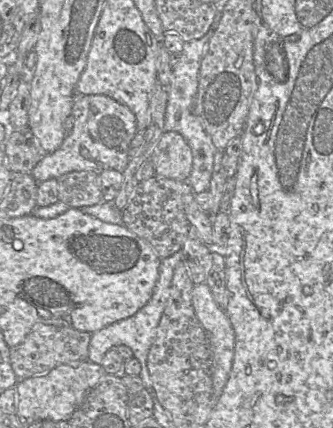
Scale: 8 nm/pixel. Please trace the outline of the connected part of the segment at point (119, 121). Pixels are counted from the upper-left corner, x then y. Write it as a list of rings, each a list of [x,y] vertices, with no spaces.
[[[75,94],[72,116],[73,128],[57,150],[45,154],[37,163],[31,172],[33,178],[40,183],[73,171],[101,173],[111,169],[123,172],[130,159],[130,142],[137,133],[136,118],[129,108],[105,95]]]

